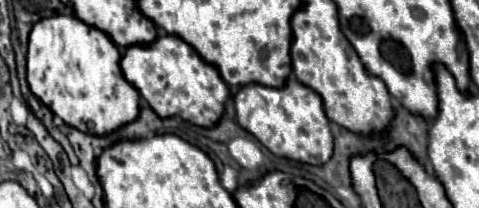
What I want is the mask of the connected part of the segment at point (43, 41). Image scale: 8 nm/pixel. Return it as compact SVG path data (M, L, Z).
M48 16L34 24L28 38L26 54L26 76L30 90L68 126L86 134L108 134L118 126L138 118L138 90L122 76L120 50L116 44L98 28L90 28L76 16Z

